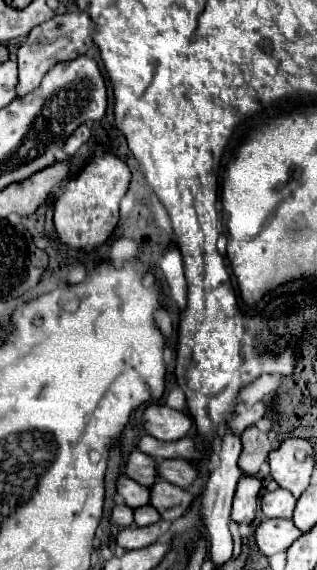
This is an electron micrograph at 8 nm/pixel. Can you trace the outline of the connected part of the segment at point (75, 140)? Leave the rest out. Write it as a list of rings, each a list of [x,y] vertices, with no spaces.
[[[82,124],[82,126],[78,126],[76,128],[76,132],[66,140],[66,144],[64,144],[64,154],[68,154],[68,156],[72,156],[72,154],[76,154],[76,150],[82,146],[82,144],[86,144],[90,140],[90,128],[86,126],[86,124]]]

